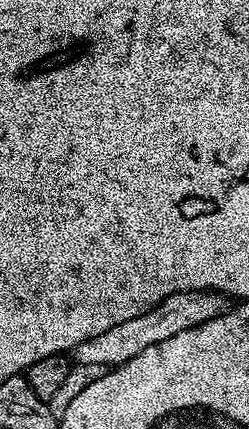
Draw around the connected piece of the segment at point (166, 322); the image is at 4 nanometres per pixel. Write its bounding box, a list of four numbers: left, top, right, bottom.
[70,290,230,368]

